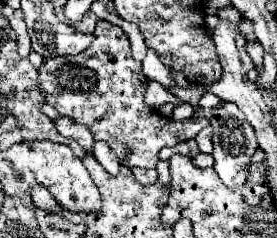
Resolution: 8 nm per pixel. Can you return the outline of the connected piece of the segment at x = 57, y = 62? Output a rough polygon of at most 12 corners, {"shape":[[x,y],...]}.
{"shape":[[96,24],[82,56],[44,60],[38,84],[128,168],[156,168],[204,116],[146,108],[122,28]]}

